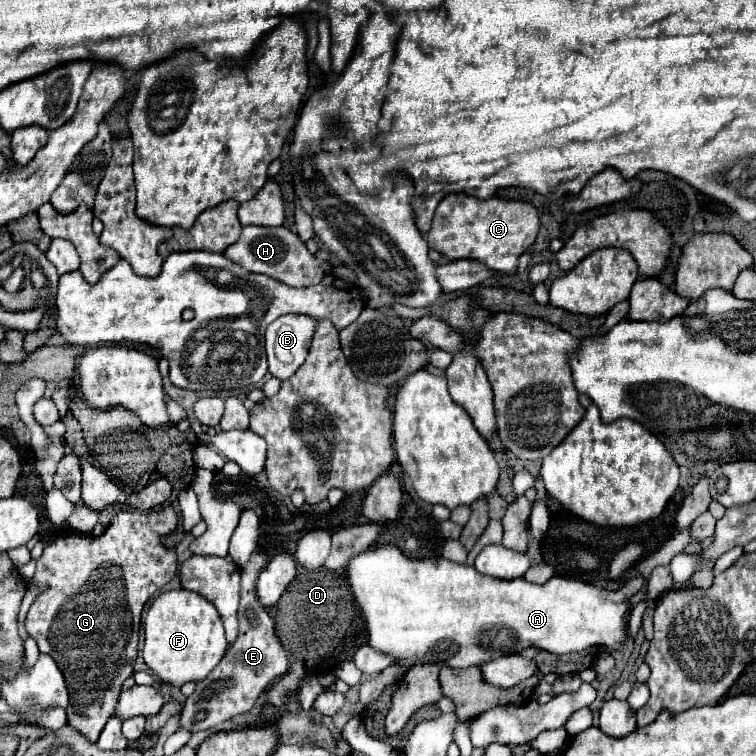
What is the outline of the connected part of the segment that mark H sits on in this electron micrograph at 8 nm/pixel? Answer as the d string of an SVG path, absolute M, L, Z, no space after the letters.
M246 225L242 227L242 235L236 243L226 247L224 257L246 269L248 273L260 273L266 277L272 277L280 283L286 283L290 287L310 287L320 283L324 275L332 271L332 265L328 261L316 259L304 245L304 241L292 233L286 227L258 227L258 225Z

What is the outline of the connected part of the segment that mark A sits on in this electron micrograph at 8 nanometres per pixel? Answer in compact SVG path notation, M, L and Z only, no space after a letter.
M396 545L354 553L348 559L346 573L368 629L368 645L390 655L392 663L404 667L404 671L416 663L436 663L442 667L442 657L446 667L466 669L494 661L502 655L520 653L526 647L538 647L556 655L580 653L592 645L620 649L626 639L624 613L630 611L626 601L640 591L645 582L642 575L634 575L622 589L604 591L592 583L566 579L562 575L554 575L544 585L530 583L524 577L502 581L478 573L472 565L460 565L444 557L410 559Z

